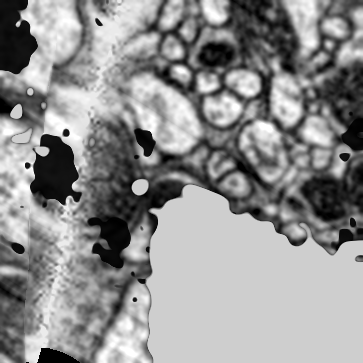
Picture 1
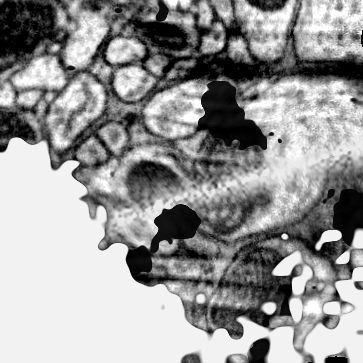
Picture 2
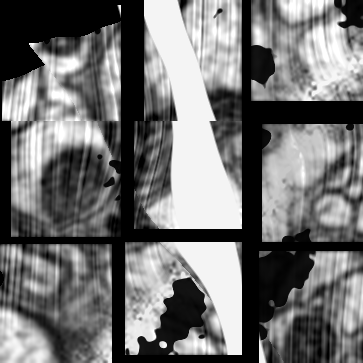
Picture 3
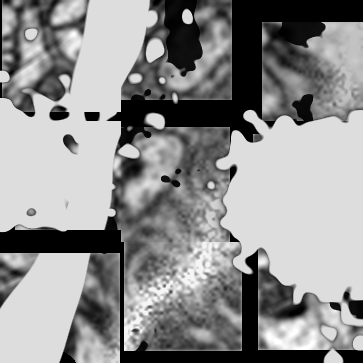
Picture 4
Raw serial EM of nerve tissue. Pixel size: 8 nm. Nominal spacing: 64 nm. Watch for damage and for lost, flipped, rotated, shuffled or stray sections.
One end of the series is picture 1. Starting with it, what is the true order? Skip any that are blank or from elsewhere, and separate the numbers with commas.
1, 2, 3, 4

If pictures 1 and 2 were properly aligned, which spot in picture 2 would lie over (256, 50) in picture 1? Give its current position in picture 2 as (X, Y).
(124, 17)

